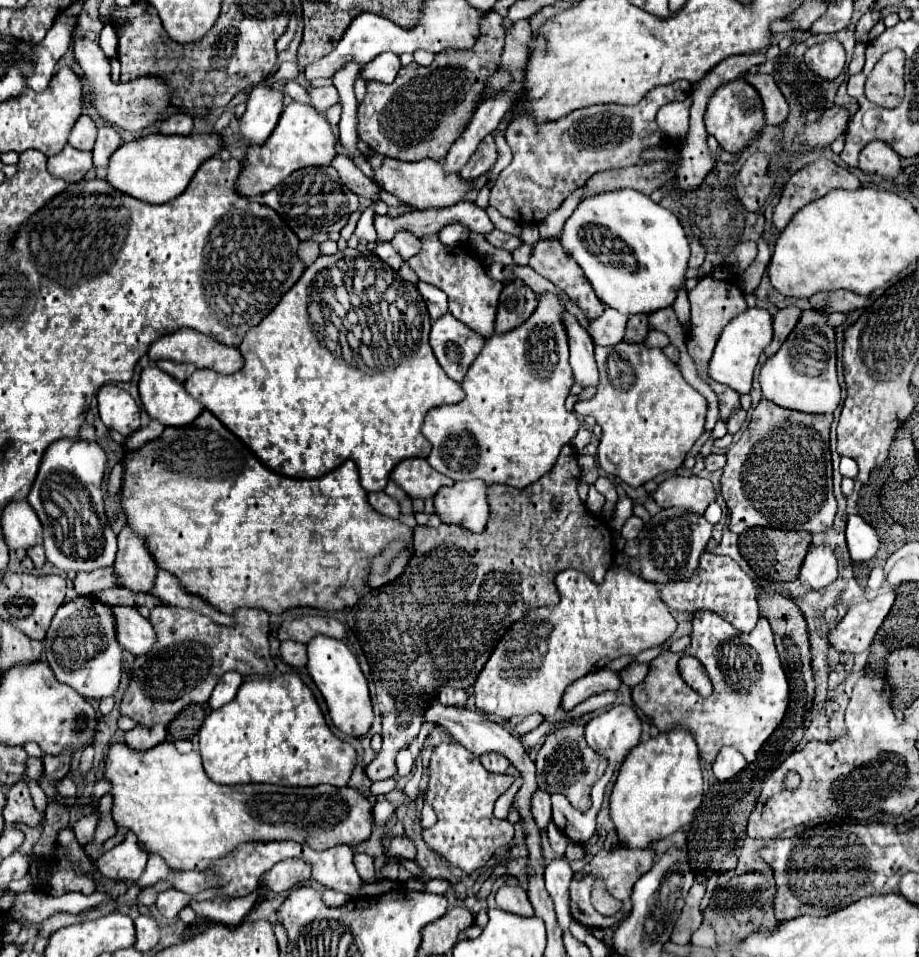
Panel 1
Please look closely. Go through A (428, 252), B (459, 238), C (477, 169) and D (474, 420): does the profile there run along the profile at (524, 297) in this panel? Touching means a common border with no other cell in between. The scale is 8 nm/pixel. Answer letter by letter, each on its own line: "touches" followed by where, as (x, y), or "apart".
A: touches (497, 308)
B: apart
C: apart
D: touches (524, 322)

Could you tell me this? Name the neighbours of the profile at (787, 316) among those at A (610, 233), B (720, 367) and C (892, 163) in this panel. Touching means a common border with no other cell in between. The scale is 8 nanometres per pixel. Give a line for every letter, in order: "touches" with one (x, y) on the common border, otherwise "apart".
A: apart
B: touches (772, 336)
C: apart

